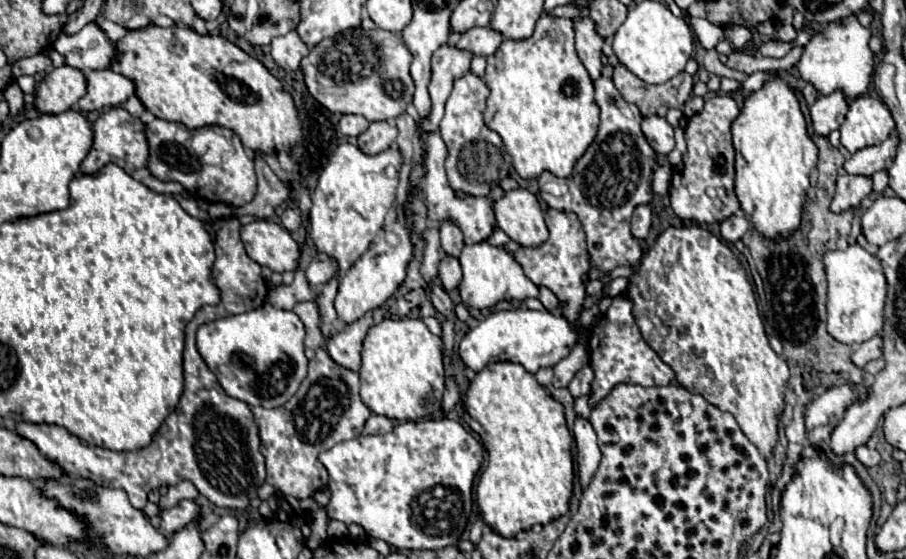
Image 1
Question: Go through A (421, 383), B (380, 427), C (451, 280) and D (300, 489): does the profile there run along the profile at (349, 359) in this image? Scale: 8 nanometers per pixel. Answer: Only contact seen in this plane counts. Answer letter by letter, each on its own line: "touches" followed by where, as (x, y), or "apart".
A: touches (367, 332)
B: apart
C: apart
D: touches (336, 362)

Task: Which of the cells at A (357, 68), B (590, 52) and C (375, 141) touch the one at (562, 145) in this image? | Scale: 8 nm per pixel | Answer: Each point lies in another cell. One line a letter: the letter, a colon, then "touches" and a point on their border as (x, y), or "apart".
A: apart
B: touches (578, 55)
C: apart

